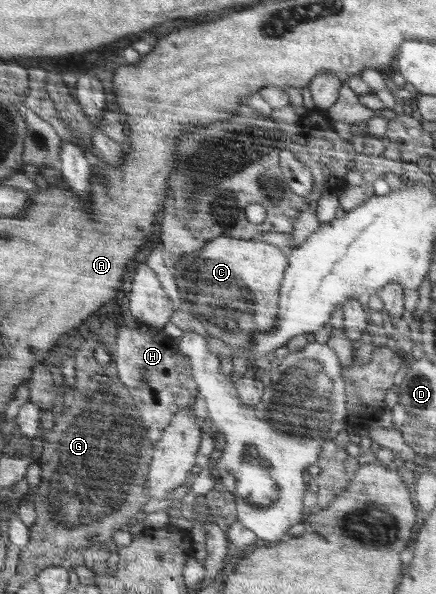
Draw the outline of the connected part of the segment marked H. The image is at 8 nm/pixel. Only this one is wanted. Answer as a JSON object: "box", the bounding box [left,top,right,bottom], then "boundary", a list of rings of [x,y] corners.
{"box":[113,322,209,445],"boundary":[[[144,322],[118,326],[113,353],[116,369],[120,371],[121,382],[132,391],[133,401],[140,410],[144,425],[149,425],[149,440],[155,445],[175,414],[185,408],[191,408],[193,415],[197,415],[199,428],[209,428],[206,401],[198,393],[188,357],[179,351],[177,344],[177,340],[166,336],[163,329],[153,328]]]}

